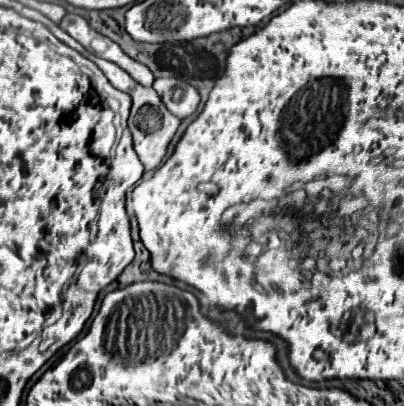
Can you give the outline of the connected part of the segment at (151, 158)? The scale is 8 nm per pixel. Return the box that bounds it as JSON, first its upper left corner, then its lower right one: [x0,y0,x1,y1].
[46,18,180,170]

